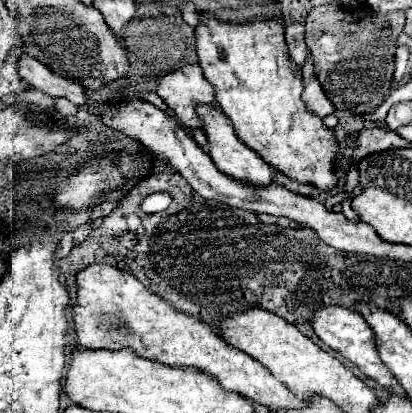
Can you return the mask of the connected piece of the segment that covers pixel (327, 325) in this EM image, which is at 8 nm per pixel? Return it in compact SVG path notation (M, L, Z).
M326 306L320 312L314 312L314 316L312 316L312 328L314 328L316 336L326 346L330 346L340 356L344 356L354 366L358 366L368 378L376 380L384 388L392 388L392 374L386 368L386 364L378 358L378 352L376 352L376 346L374 346L374 332L368 328L366 320L358 312L342 308L342 306Z

